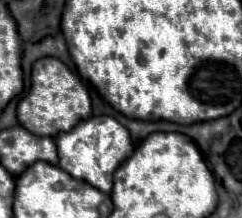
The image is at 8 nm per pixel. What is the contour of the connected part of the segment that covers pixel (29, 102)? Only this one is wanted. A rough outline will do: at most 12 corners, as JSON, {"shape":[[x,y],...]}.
{"shape":[[63,61],[33,63],[19,123],[55,137],[91,117],[81,79]]}

